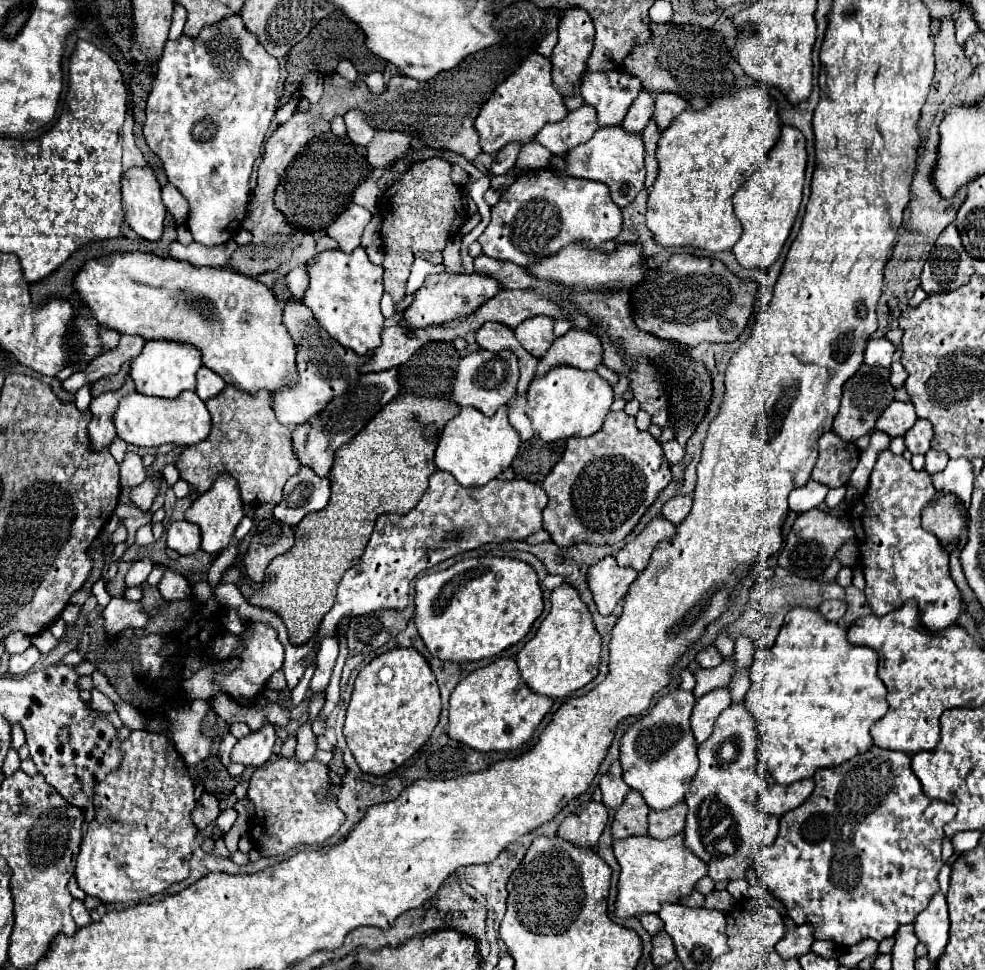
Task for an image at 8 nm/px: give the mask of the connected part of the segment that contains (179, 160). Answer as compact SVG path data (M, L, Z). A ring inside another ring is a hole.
M232 14L224 18L224 22L216 22L216 26L204 26L196 38L182 34L178 40L166 42L146 104L144 138L150 150L162 160L168 182L188 200L190 212L186 226L194 242L218 246L228 242L242 226L250 198L248 180L256 158L262 156L264 136L278 108L278 82L278 60L256 42L256 36L248 34L240 14Z

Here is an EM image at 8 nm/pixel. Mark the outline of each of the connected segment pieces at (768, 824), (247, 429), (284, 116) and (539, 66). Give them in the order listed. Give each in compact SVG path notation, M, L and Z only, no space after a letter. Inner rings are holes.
M732 702L716 720L712 738L698 746L700 768L686 792L686 846L708 864L708 876L714 882L734 880L746 872L762 846L770 846L778 834L778 818L758 810L756 800L768 786L768 772L758 770L760 760L756 752L756 720L748 712L746 702ZM724 742L736 742L736 758L732 762L720 760Z
M226 386L226 390L208 400L206 406L212 416L212 434L204 442L188 446L178 456L176 468L180 478L196 486L198 492L204 492L220 472L228 472L238 480L244 504L278 504L286 480L300 470L300 462L292 450L290 430L276 422L272 396L268 392L250 396L234 386Z
M296 90L294 96L290 98L290 102L284 104L282 108L278 108L278 112L276 112L276 120L278 120L278 124L284 124L284 122L296 112L296 104L298 104L298 100L300 100L300 92Z
M530 52L518 72L504 80L490 100L482 106L478 118L474 120L474 128L480 138L480 148L482 152L494 154L502 146L514 140L530 140L546 122L558 122L566 118L568 110L564 106L564 98L560 92L554 88L552 78L550 78L550 60L538 52Z

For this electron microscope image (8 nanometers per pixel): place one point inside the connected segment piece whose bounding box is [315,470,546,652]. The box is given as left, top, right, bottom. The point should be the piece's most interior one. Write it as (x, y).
(449, 519)

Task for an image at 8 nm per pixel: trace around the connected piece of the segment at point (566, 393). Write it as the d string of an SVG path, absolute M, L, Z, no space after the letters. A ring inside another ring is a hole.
M554 366L540 378L534 378L526 392L526 412L536 434L544 442L556 442L572 436L596 434L614 402L612 386L598 372L584 372L574 366Z

